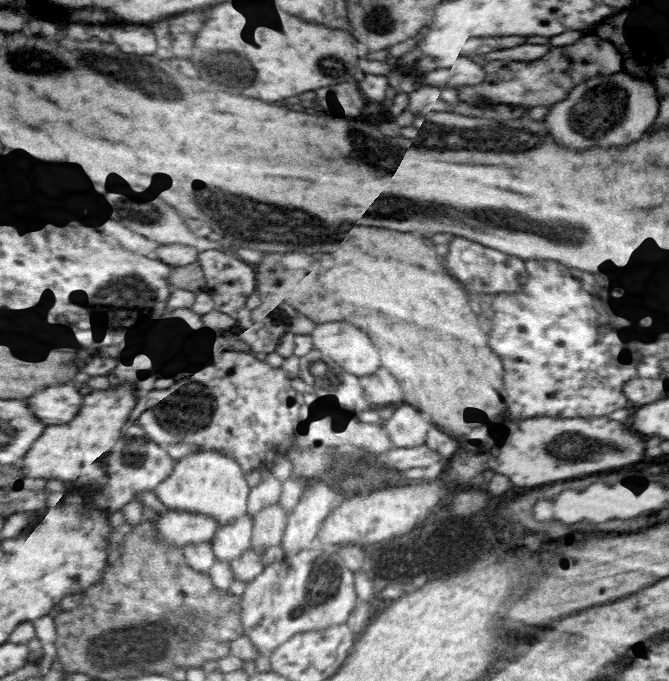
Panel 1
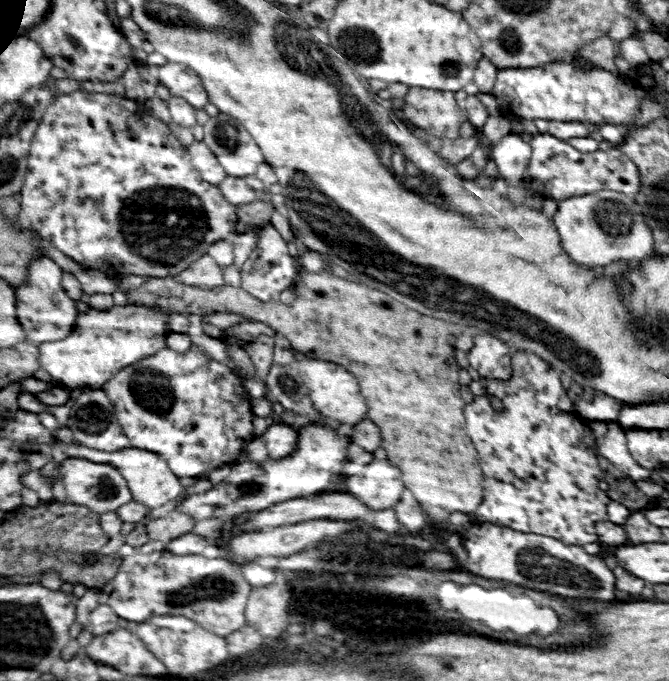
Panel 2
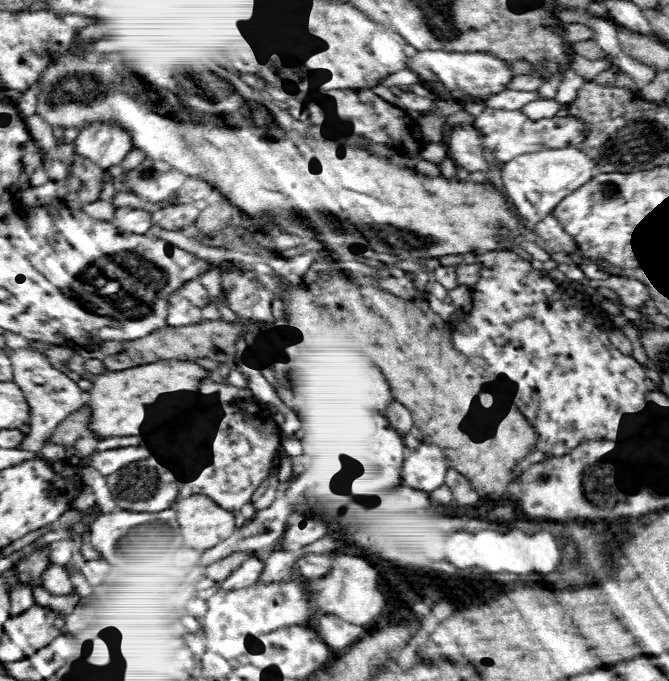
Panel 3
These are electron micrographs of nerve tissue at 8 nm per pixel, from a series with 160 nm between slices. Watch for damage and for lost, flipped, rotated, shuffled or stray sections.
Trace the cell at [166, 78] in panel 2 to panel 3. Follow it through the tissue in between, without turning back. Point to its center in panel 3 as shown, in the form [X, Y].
[112, 147]

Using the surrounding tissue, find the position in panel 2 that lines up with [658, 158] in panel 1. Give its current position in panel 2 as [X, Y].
[661, 282]

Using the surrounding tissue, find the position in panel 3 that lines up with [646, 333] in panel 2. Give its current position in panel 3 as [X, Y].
[622, 219]

